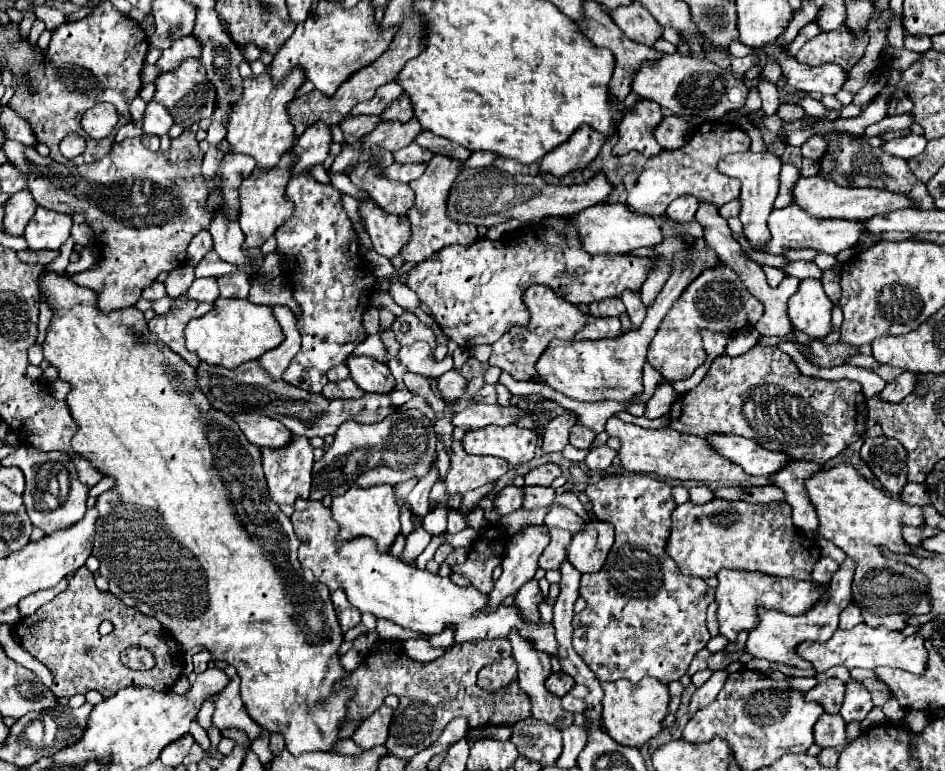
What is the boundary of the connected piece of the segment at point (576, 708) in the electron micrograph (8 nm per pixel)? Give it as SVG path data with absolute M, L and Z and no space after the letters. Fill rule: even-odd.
M564 695L562 697L562 707L570 713L582 713L586 709L586 703L584 703L584 699L574 699L572 695Z

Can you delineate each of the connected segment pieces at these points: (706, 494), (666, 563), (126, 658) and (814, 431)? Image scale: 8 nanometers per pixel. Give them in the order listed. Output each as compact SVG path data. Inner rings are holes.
M700 485L700 487L692 487L692 489L690 489L690 501L692 501L692 503L706 503L706 501L710 501L710 499L714 499L710 487Z
M610 475L586 487L586 495L594 505L594 515L600 521L610 521L616 529L616 541L602 571L582 575L580 595L586 599L586 609L574 615L574 651L594 671L600 681L628 679L638 683L642 677L654 677L662 683L680 679L694 655L706 647L710 633L706 627L706 609L714 601L714 589L704 579L682 575L676 563L666 555L666 539L670 535L670 513L676 503L670 495L670 485L650 475ZM626 497L634 501L638 519L626 519Z
M130 647L126 649L122 655L120 655L122 663L130 669L138 669L138 671L144 671L144 669L150 669L150 665L154 665L154 657L150 655L150 651L146 649L140 649L140 647Z
M754 345L748 353L730 357L720 355L712 361L706 377L688 393L678 395L670 409L670 427L680 433L708 435L708 433L736 433L758 441L772 451L786 451L792 459L824 465L828 459L840 455L850 443L858 441L866 431L866 397L862 385L856 381L826 381L806 377L798 371L794 359L778 347Z

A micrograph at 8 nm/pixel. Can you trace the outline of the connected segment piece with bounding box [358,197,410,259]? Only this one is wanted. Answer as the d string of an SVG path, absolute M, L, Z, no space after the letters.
M370 197L358 199L358 211L374 243L374 251L388 259L398 255L402 245L410 239L410 223L400 221L396 215L388 215Z

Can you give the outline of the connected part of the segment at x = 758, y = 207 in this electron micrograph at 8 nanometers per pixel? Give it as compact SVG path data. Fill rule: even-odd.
M762 151L762 153L736 153L736 155L728 155L718 163L718 169L730 177L740 179L742 183L742 193L740 193L740 203L742 203L742 211L738 215L738 219L744 225L744 235L746 239L752 243L754 249L762 249L764 243L770 237L770 231L766 227L768 215L774 207L774 199L778 195L778 187L780 187L780 167L782 167L782 157L778 157L772 151Z

